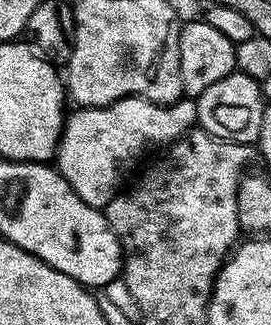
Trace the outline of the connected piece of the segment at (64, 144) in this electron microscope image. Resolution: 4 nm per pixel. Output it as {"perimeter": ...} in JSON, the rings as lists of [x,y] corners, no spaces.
{"perimeter":[[[126,97],[105,107],[79,107],[74,111],[72,117],[70,114],[66,118],[63,136],[59,138],[57,168],[75,194],[98,210],[124,188],[123,180],[146,153],[170,146],[172,141],[191,132],[197,121],[197,105],[191,99],[158,105],[144,97]]]}

